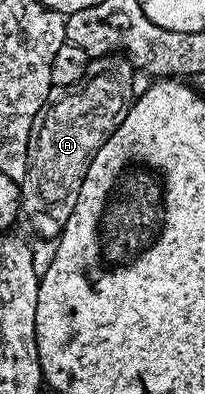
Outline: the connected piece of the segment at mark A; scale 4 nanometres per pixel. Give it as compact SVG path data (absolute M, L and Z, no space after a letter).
M125 57L118 58L113 60L100 75L92 74L82 85L52 94L47 104L35 115L27 146L27 168L21 184L21 211L25 219L27 215L30 225L38 232L40 238L55 239L63 231L73 213L73 205L77 205L81 185L96 153L114 135L118 125L127 116L127 110L133 102L133 94L131 95L133 68Z

